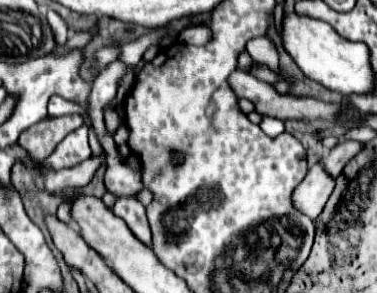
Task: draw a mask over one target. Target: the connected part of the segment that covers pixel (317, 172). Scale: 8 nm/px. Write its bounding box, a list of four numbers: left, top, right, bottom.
[293,162,335,220]

